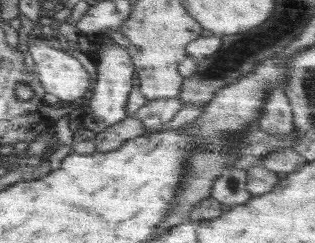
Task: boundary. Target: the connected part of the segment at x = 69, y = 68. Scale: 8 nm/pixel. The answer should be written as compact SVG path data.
M48 38L35 39L29 45L35 71L49 100L74 101L84 97L90 87L90 75L80 61L60 49Z

